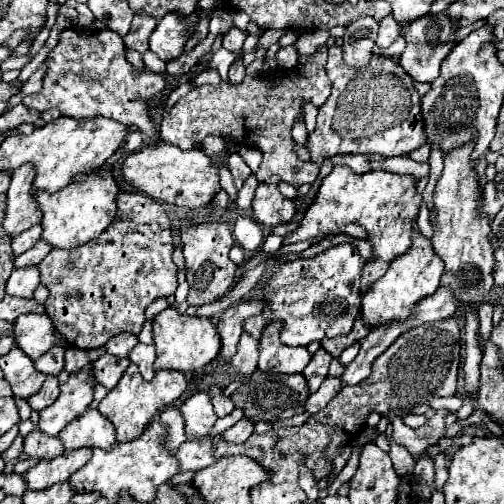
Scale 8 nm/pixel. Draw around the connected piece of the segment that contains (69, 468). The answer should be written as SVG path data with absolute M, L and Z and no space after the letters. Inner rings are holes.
M78 448L76 452L64 452L56 460L40 460L28 472L22 474L28 490L44 490L68 480L68 476L80 470L90 460L90 448Z

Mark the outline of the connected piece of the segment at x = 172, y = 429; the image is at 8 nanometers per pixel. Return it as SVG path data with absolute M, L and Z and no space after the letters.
M172 406L172 408L166 408L160 418L170 418L170 426L166 426L166 436L164 436L164 446L174 454L178 450L178 446L182 442L186 442L186 434L184 434L184 416L180 414L180 408Z

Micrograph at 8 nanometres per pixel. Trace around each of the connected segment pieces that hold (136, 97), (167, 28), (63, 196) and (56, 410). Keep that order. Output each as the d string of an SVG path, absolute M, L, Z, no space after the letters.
M66 28L60 32L58 44L48 52L44 88L36 94L24 96L24 106L34 108L38 112L58 108L64 116L70 116L76 120L94 120L96 116L106 116L116 122L136 126L138 130L142 130L150 138L154 138L156 134L152 134L152 132L156 128L154 128L152 120L148 118L148 102L164 90L164 84L166 84L164 76L154 74L154 72L142 72L140 76L134 76L132 66L126 60L122 38L114 30L84 30L84 32L80 32L78 28Z
M164 16L156 30L150 36L150 50L164 62L178 58L184 54L184 20L192 20L192 16Z
M92 172L82 182L72 182L66 188L58 190L56 194L36 192L34 198L42 212L42 222L40 222L42 240L52 248L72 250L84 246L88 240L100 236L100 232L114 220L116 194L118 194L118 184L114 182L110 172L104 172L104 176Z
M84 368L76 374L70 374L66 384L60 384L60 396L56 402L40 412L38 428L48 436L58 436L74 418L84 414L92 402L92 368Z

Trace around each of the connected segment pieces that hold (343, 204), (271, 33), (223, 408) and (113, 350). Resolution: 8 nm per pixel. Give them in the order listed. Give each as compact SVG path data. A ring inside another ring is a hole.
M334 166L332 172L322 178L318 194L304 212L298 228L284 236L284 244L340 234L348 224L364 226L368 234L366 240L372 242L372 258L362 268L362 292L366 292L370 282L382 278L390 262L412 244L412 222L418 216L420 202L422 196L416 196L416 180L412 180L412 176L388 174L384 170L354 174L346 166Z
M266 30L262 36L260 36L260 40L258 40L258 44L256 44L256 50L258 48L268 48L270 44L274 44L276 40L280 40L280 36L284 36L288 30Z
M210 388L208 394L210 394L212 404L214 404L214 410L216 410L216 414L218 414L220 418L226 416L226 414L230 414L230 412L234 410L234 404L232 404L228 398L222 396L222 390L220 390L220 388Z
M124 332L124 334L120 334L120 336L114 336L114 338L106 344L106 350L108 350L110 354L114 354L114 356L124 356L124 354L128 354L136 344L138 344L138 338L136 338L134 334Z

